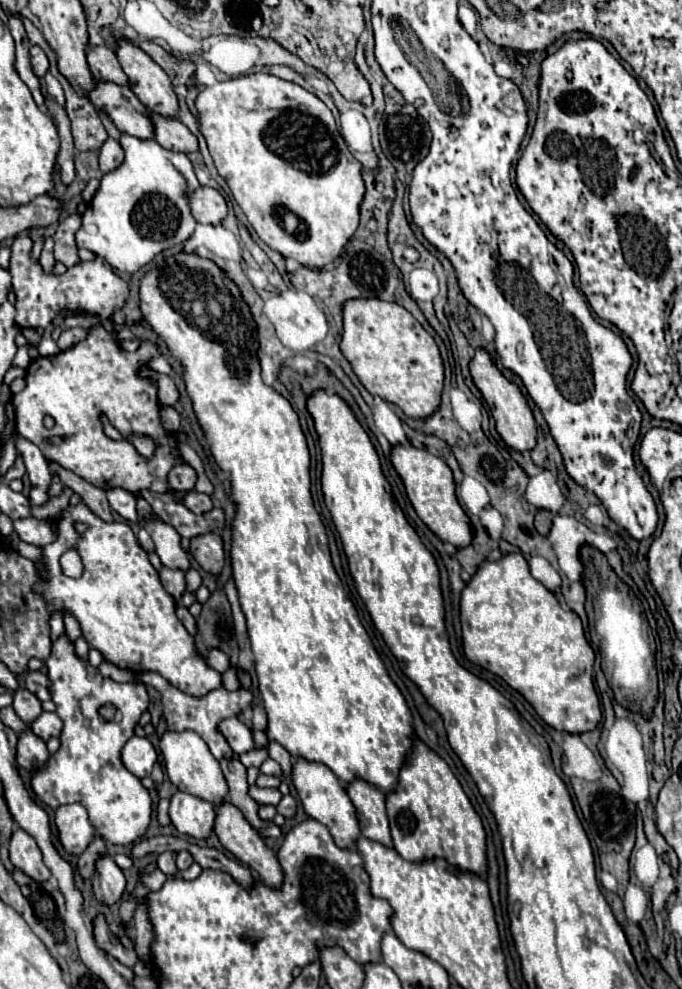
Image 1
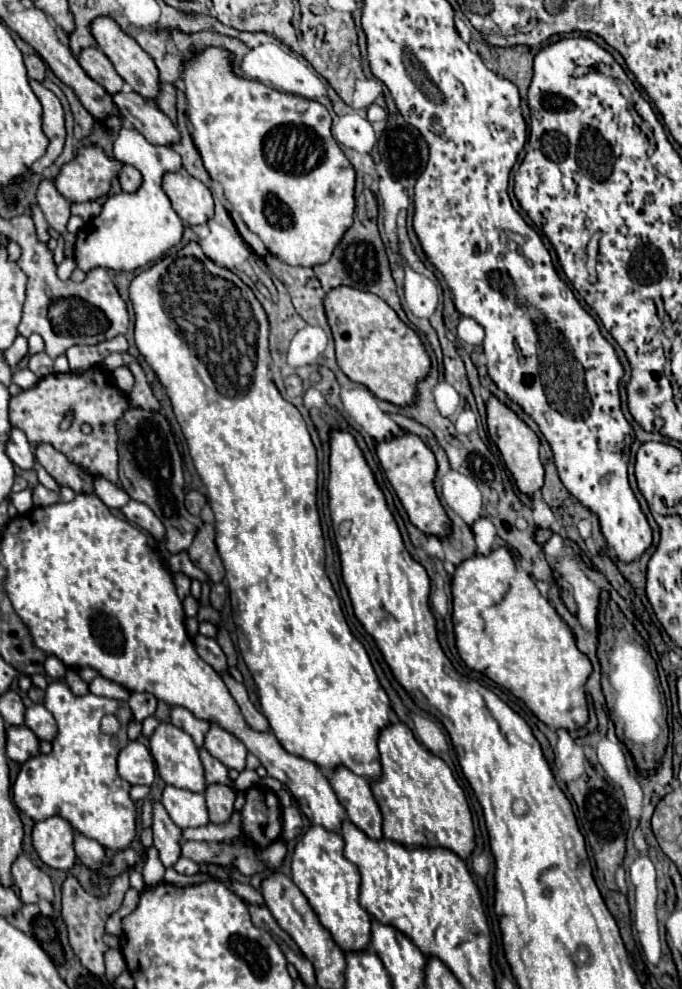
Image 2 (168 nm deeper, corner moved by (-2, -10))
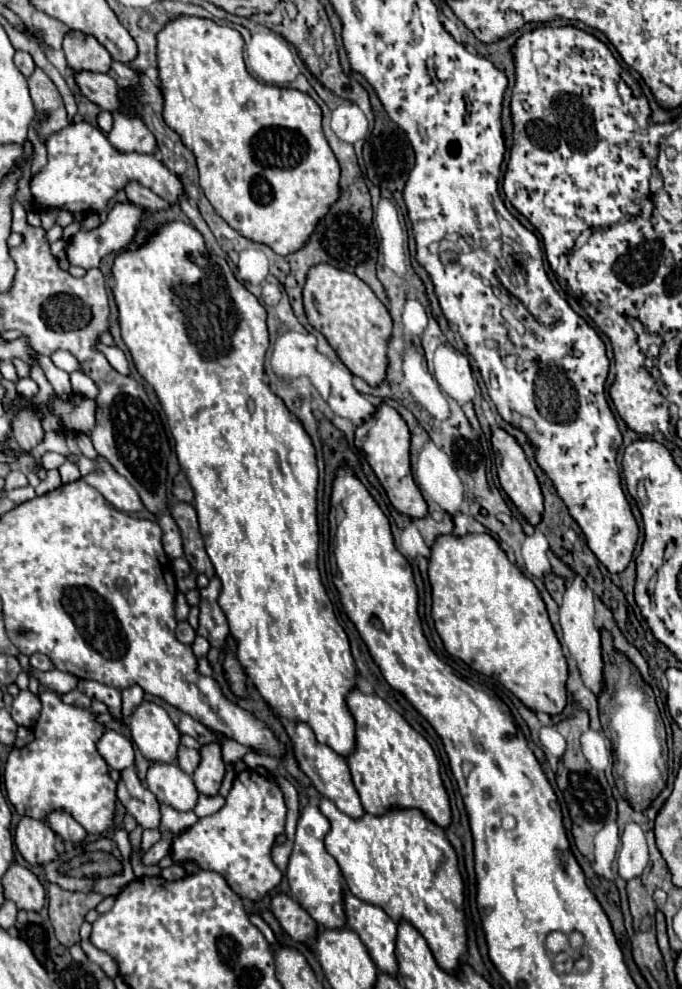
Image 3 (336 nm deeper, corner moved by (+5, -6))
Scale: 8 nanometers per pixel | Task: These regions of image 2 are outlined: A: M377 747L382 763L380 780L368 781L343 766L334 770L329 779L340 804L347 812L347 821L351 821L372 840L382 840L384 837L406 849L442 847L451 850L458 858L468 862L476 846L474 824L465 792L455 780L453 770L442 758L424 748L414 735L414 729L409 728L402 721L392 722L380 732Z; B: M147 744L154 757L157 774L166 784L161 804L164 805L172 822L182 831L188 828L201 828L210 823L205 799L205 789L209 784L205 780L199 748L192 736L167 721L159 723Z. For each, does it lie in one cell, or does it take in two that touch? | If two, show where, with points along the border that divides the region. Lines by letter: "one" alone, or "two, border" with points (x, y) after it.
A: two, border (371, 782), (373, 798), (381, 812), (383, 836)
B: two, border (166, 785), (174, 785), (204, 795)

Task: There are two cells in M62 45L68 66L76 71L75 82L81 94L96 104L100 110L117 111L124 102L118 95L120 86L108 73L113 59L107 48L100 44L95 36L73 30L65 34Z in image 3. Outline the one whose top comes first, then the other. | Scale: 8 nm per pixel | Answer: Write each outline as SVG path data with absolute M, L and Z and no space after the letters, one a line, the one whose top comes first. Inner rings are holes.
M70 30L62 45L68 66L75 71L108 73L112 66L111 54L93 35Z
M76 71L75 82L81 94L96 104L100 110L117 111L124 103L118 95L120 86L109 73Z

